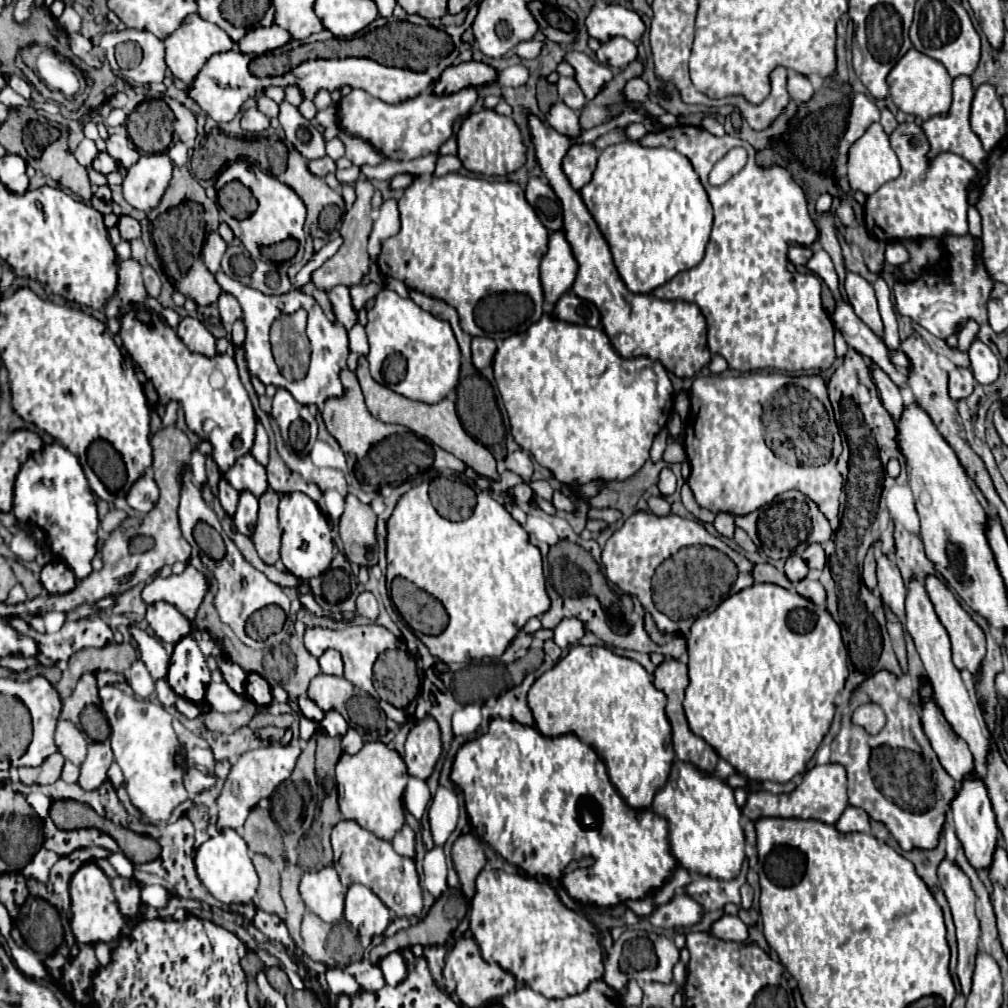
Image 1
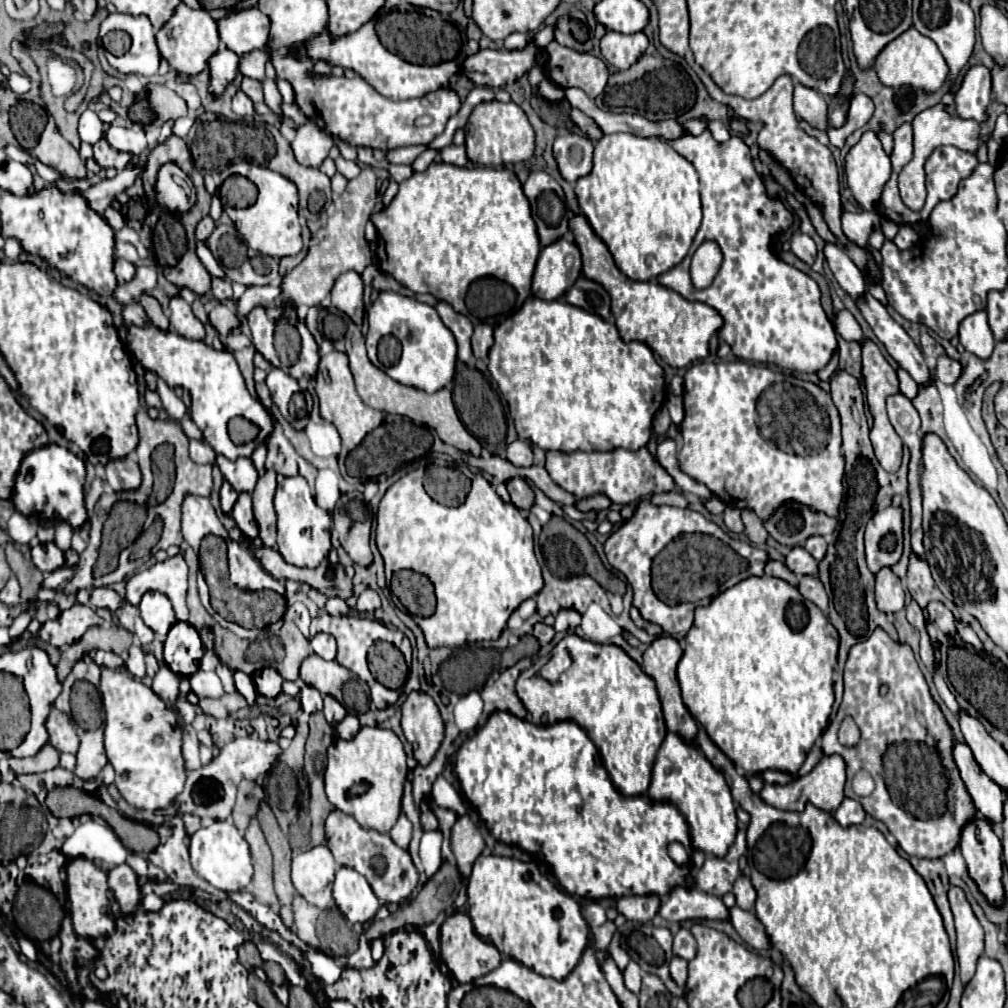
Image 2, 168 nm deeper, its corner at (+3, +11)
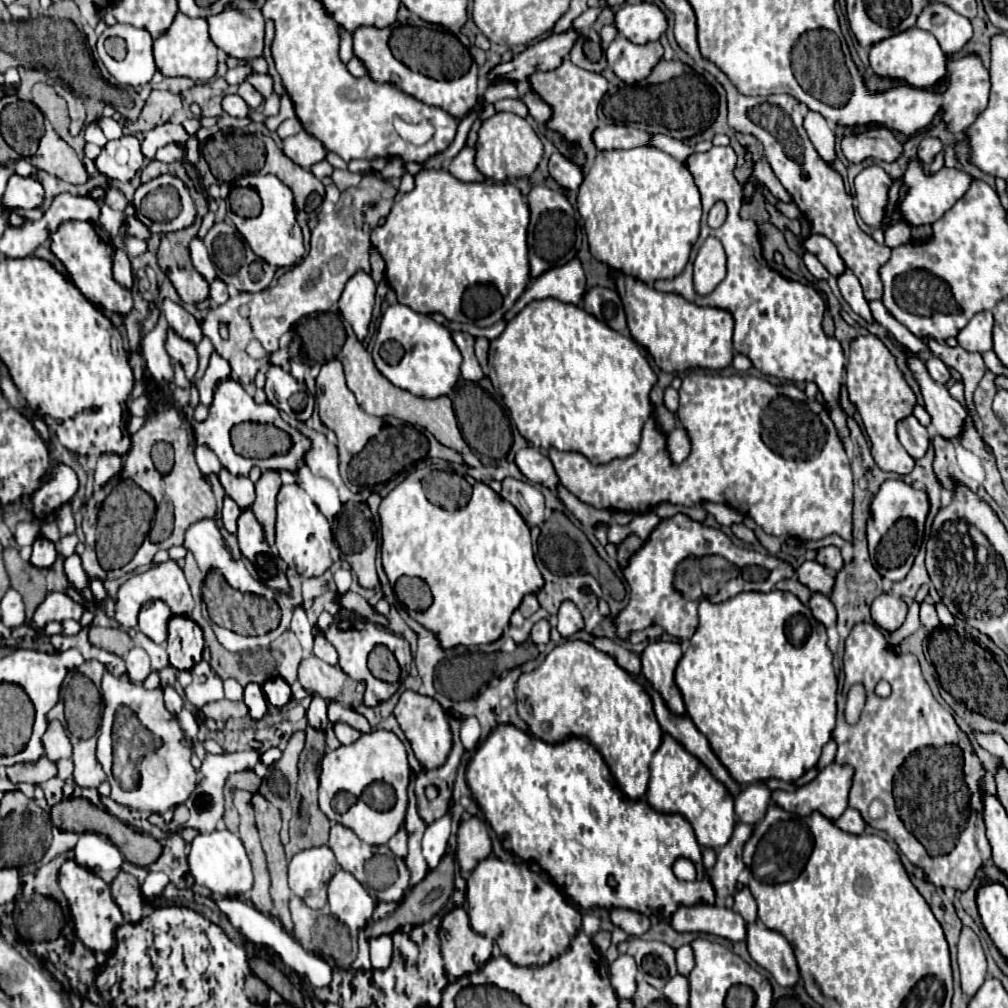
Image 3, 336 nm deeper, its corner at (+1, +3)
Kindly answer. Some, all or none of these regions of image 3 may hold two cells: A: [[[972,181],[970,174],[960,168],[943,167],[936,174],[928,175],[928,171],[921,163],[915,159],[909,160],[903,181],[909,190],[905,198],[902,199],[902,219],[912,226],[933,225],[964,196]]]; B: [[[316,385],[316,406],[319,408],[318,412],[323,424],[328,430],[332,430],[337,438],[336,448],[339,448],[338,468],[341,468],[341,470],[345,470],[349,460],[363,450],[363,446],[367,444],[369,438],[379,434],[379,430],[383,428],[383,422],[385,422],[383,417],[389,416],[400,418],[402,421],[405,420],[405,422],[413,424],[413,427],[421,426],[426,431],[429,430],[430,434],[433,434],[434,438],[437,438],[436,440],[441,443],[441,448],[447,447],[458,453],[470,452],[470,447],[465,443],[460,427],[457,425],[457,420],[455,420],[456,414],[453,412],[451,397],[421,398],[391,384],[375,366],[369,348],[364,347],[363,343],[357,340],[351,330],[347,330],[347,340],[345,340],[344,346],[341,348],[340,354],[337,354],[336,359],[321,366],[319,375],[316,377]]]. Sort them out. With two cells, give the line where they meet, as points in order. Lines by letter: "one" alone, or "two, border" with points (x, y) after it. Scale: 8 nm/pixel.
A: one
B: two, border (335, 359), (340, 362), (345, 383), (358, 405), (368, 413), (382, 417)

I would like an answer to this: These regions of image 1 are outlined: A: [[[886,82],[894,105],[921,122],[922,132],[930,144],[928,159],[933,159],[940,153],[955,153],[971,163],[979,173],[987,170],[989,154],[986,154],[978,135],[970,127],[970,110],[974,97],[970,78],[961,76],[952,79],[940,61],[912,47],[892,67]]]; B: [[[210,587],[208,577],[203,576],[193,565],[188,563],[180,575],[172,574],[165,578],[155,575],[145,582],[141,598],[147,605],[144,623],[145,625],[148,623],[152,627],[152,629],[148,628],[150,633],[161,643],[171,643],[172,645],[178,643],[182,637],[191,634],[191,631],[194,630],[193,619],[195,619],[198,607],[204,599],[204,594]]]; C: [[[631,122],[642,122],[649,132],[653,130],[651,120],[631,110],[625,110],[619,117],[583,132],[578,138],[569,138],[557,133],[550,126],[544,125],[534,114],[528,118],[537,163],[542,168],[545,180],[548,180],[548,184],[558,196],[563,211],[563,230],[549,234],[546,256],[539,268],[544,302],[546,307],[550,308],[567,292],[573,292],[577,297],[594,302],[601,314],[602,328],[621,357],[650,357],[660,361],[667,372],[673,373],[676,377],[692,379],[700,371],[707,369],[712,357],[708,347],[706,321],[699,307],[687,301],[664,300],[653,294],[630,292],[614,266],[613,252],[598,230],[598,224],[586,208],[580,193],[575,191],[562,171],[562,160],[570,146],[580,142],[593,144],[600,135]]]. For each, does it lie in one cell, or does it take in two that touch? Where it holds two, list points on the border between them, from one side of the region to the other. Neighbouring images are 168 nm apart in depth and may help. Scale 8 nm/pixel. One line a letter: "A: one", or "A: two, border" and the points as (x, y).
A: two, border (953, 79), (952, 100), (946, 111), (920, 121)
B: two, border (147, 606), (152, 602), (165, 600), (191, 622)
C: two, border (562, 230), (578, 265), (571, 291)

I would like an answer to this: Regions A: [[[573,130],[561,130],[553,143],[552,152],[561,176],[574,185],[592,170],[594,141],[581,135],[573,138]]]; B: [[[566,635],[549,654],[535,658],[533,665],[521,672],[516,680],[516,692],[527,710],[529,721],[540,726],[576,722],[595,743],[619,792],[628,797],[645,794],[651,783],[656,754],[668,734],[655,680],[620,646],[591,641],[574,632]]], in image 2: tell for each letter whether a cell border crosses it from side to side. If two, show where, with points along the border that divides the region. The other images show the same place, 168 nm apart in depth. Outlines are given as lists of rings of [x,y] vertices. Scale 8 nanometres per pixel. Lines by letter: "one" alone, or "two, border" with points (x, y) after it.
A: one
B: one

